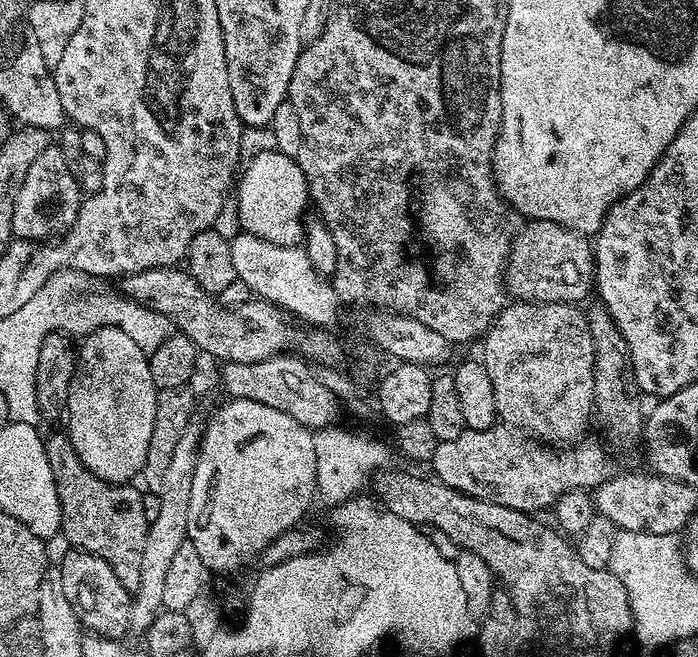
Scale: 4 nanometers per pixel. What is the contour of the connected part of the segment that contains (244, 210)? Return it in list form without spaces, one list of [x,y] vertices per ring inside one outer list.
[[[281,150],[261,152],[248,162],[234,192],[239,227],[266,242],[291,248],[301,243],[306,232],[304,207],[309,207],[308,183],[299,163]]]

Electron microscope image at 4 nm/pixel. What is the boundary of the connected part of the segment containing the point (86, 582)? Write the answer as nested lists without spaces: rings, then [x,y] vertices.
[[[68,550],[58,567],[62,570],[62,594],[66,594],[66,602],[74,606],[74,614],[88,632],[97,632],[99,636],[109,636],[111,640],[120,640],[129,631],[132,596],[118,582],[118,574],[110,570],[110,566],[101,556],[89,552]]]

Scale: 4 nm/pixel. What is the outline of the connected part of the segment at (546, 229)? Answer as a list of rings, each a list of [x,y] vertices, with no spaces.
[[[528,220],[512,241],[506,269],[506,288],[517,301],[570,304],[584,300],[594,288],[594,248],[579,232],[545,220]]]

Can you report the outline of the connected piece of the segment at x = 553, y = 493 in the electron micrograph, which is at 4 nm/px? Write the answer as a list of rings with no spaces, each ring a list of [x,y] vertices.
[[[497,426],[477,432],[466,430],[458,434],[458,438],[439,441],[430,461],[430,468],[436,471],[433,472],[435,479],[468,496],[529,514],[551,509],[559,497],[568,492],[595,490],[608,480],[609,457],[603,447],[551,450],[539,443],[527,444],[511,434],[516,435],[507,427]]]

